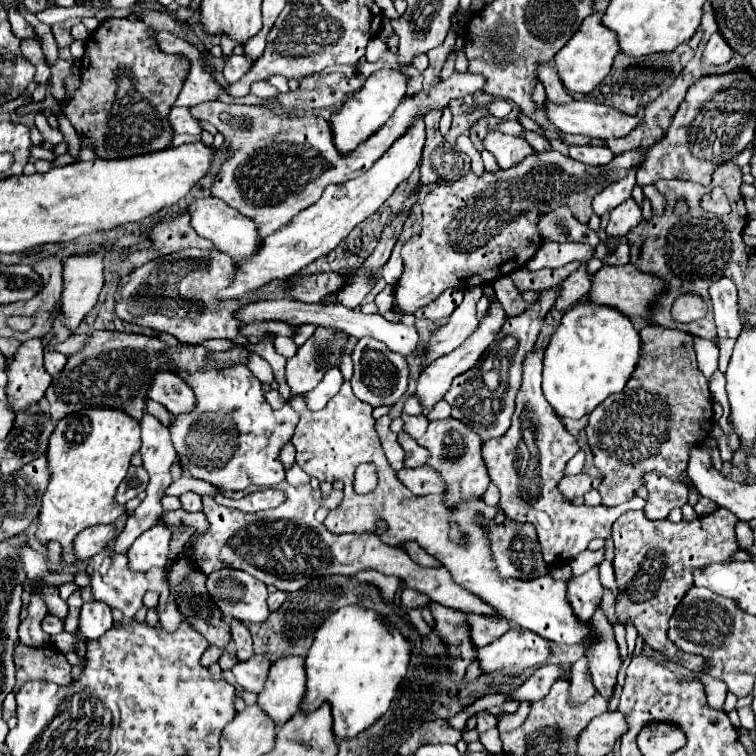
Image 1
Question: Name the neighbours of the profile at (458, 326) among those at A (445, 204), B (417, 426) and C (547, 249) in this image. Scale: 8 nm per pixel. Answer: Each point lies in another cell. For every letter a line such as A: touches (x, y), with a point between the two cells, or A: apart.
A: touches (472, 287)
B: apart
C: apart

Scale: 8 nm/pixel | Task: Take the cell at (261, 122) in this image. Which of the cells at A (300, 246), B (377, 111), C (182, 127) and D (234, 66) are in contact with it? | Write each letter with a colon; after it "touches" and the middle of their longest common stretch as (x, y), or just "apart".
A: touches (347, 180)
B: touches (364, 139)
C: touches (192, 115)
D: apart

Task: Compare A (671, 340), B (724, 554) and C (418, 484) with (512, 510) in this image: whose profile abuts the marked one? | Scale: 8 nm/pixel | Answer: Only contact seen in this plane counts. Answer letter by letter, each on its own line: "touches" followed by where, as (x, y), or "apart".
A: touches (618, 503)
B: touches (619, 517)
C: apart

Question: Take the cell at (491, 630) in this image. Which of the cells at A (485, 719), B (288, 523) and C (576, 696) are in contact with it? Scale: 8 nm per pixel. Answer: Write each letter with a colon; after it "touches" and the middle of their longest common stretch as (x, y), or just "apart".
A: apart
B: touches (482, 614)
C: apart

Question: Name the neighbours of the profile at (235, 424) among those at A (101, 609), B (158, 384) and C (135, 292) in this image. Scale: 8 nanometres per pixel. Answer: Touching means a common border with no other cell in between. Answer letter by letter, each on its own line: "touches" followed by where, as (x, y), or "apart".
A: apart
B: touches (189, 387)
C: touches (191, 342)

